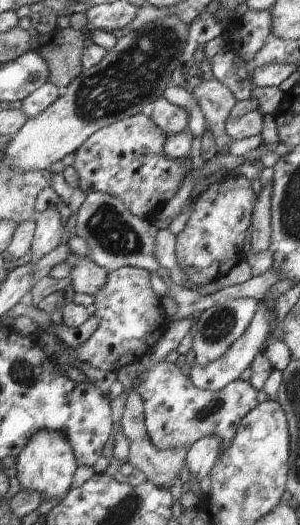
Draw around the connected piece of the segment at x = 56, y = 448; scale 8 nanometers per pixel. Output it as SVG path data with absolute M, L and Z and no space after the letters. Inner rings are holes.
M37 431L23 447L23 451L16 456L16 478L21 483L23 491L31 493L37 491L45 501L59 501L71 490L73 475L78 465L65 435L59 431Z

